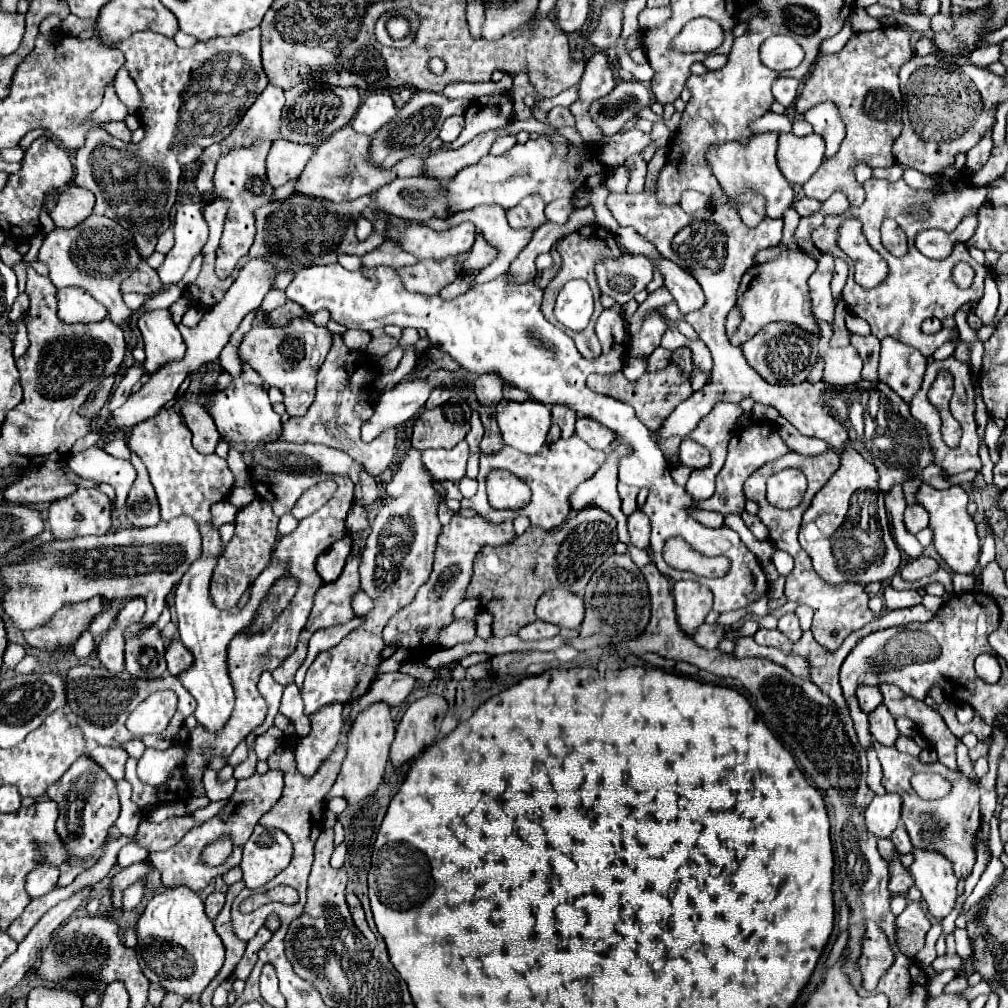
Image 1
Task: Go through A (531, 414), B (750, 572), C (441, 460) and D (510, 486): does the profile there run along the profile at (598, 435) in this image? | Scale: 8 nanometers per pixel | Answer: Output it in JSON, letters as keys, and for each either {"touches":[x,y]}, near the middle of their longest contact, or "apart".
{"A":"apart","B":{"touches":[600,423]},"C":"apart","D":"apart"}

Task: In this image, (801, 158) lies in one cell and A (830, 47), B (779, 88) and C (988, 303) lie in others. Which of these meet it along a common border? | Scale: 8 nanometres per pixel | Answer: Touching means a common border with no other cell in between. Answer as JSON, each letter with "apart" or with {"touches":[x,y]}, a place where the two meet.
{"A":"apart","B":"apart","C":"apart"}

